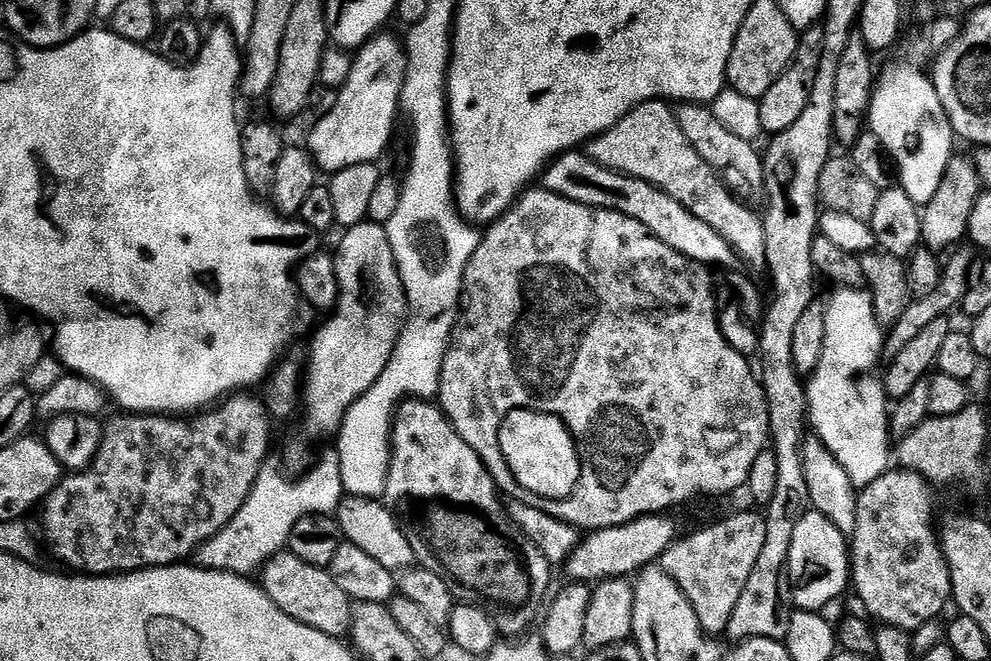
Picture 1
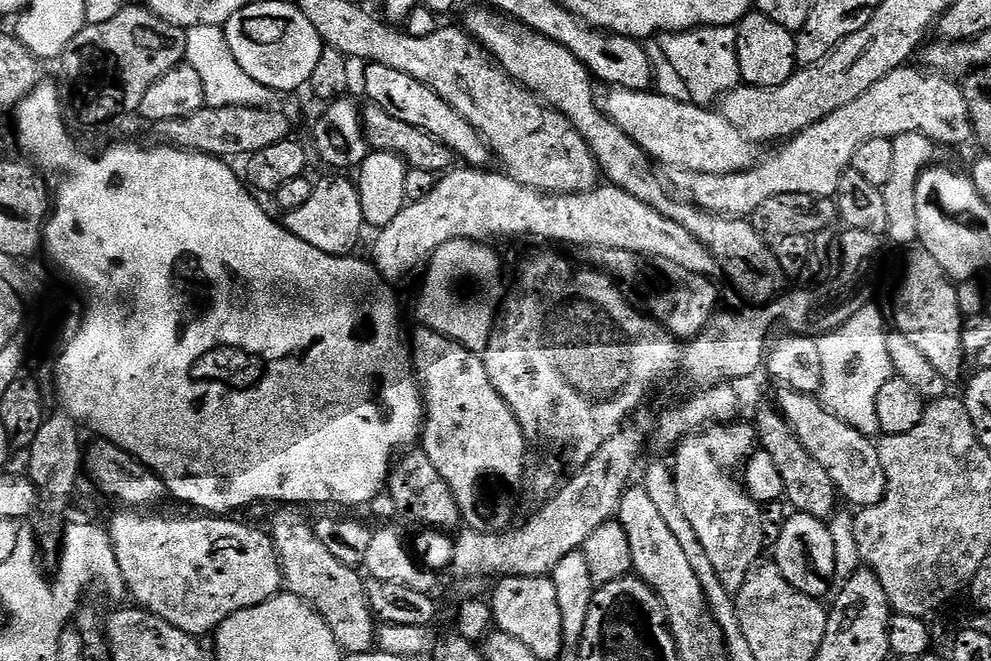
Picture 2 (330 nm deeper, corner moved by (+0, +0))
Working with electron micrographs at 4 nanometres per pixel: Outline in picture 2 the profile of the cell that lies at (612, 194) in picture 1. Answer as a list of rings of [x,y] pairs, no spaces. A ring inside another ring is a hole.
[[[368,64],[365,69],[364,92],[371,103],[382,106],[382,110],[394,114],[394,118],[402,118],[402,122],[410,122],[410,126],[426,130],[431,136],[450,146],[453,155],[459,159],[461,156],[465,165],[473,168],[484,168],[487,165],[490,149],[480,131],[452,104],[448,104],[434,90],[430,90],[430,86],[418,82],[418,78],[412,78],[410,74],[404,74],[402,70],[390,70],[390,66]]]

